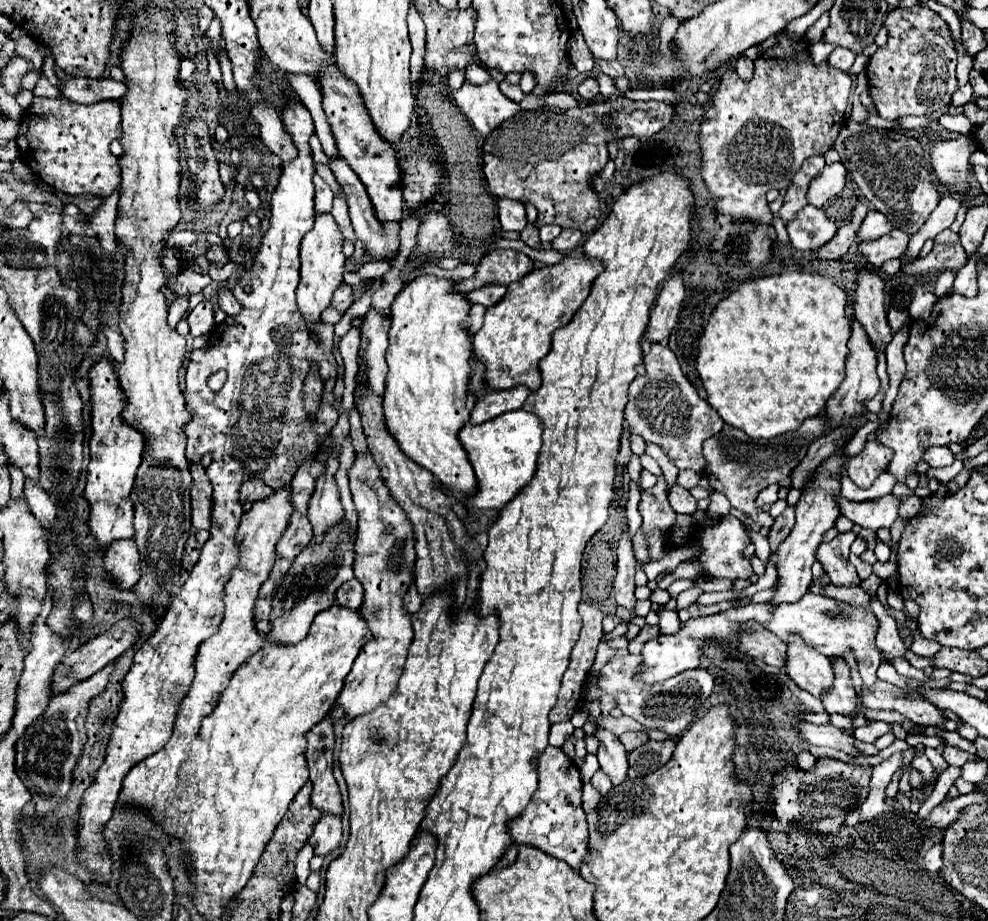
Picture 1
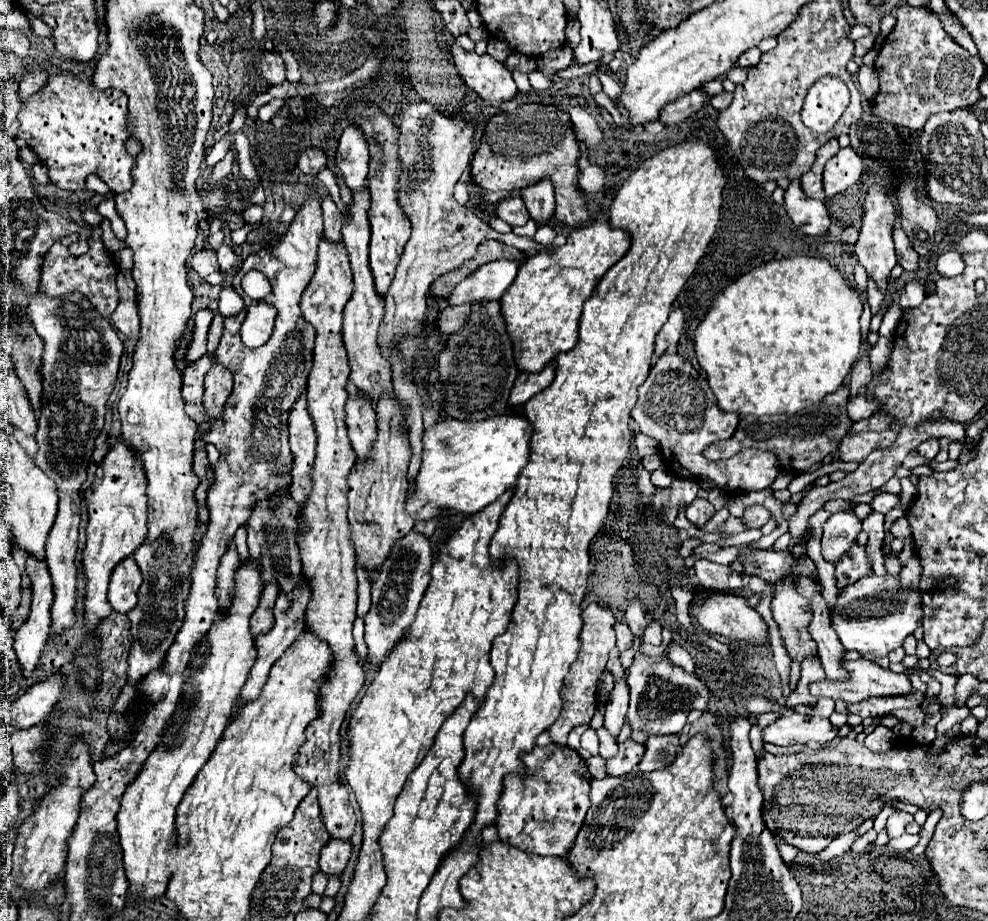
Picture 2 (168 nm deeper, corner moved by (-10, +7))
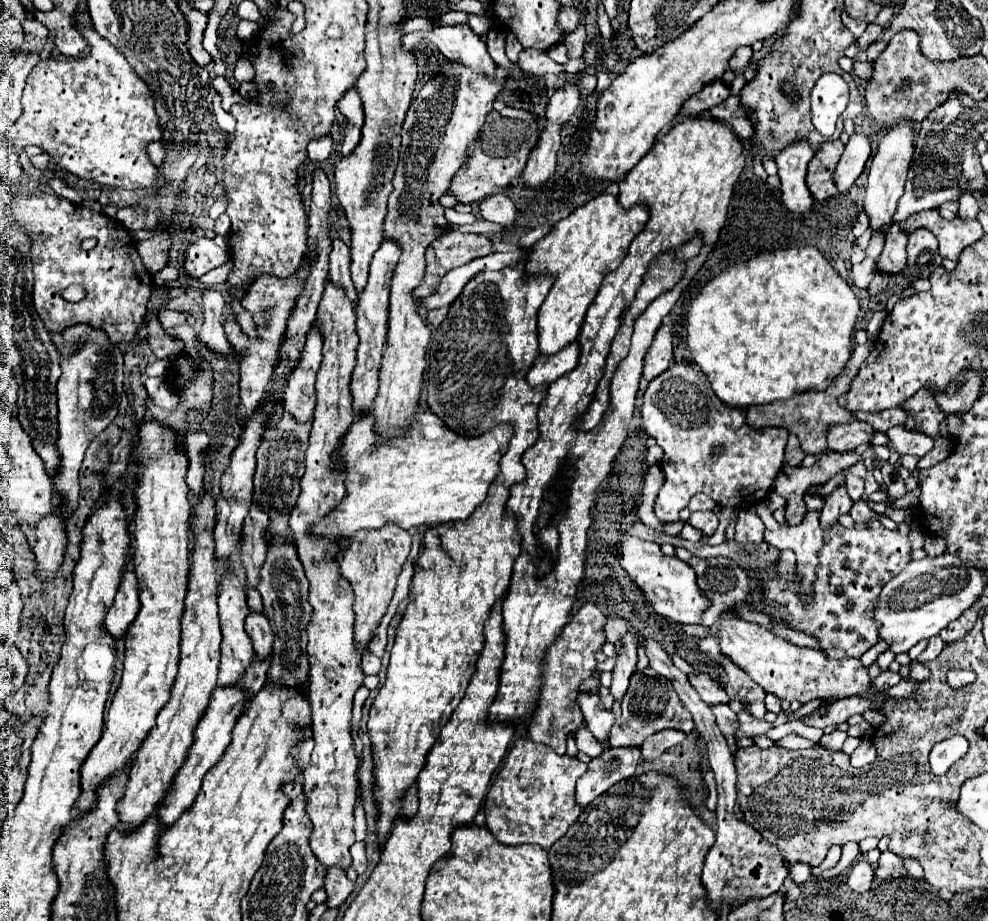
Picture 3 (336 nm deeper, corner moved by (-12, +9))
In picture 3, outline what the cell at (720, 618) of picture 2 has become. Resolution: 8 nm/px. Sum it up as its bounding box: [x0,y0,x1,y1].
[618,536,708,624]

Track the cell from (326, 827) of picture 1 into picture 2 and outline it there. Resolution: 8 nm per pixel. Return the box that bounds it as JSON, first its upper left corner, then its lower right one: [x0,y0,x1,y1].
[320,840,352,874]

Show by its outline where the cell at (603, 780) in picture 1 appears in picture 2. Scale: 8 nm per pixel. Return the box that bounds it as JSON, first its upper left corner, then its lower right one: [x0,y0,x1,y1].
[598,728,618,760]

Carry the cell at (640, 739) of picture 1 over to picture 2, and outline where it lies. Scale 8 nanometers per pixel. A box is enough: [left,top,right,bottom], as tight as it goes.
[606,740,644,776]

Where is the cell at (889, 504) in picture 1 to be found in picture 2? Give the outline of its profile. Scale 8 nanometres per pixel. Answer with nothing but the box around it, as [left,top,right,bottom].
[824,500,854,514]

